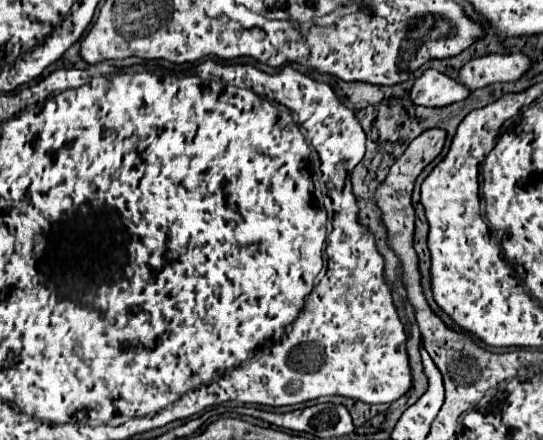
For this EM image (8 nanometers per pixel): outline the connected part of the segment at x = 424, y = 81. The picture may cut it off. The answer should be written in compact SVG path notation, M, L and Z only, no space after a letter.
M428 69L420 79L416 79L410 91L412 101L424 107L446 107L446 105L464 101L468 95L470 95L470 89L466 85L434 69Z

